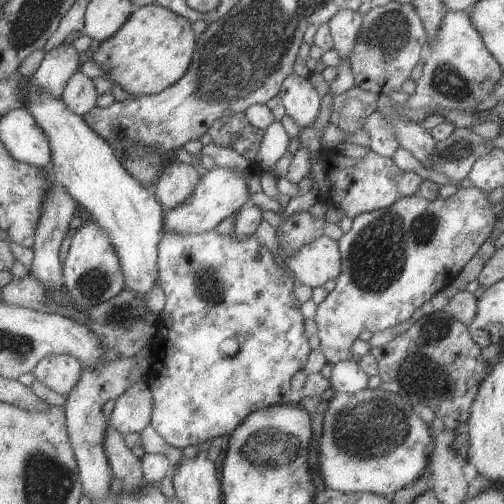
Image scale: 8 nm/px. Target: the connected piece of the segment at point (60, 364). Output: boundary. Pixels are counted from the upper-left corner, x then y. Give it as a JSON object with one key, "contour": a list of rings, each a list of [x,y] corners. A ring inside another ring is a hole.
{"contour":[[[48,355],[34,366],[32,374],[53,392],[66,396],[79,382],[82,366],[69,355]]]}

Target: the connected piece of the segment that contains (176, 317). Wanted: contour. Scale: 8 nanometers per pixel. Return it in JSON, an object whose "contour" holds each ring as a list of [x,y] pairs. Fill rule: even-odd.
{"contour":[[[215,229],[199,234],[173,234],[163,232],[157,246],[156,283],[165,294],[165,305],[158,314],[158,336],[152,341],[149,354],[149,370],[145,380],[151,394],[150,425],[171,447],[183,449],[197,446],[206,440],[229,436],[239,424],[253,412],[274,405],[292,405],[291,376],[305,367],[309,351],[308,335],[305,334],[304,318],[300,312],[300,303],[293,296],[293,286],[297,285],[293,276],[275,264],[271,252],[257,241],[254,234],[247,238],[237,238],[233,234],[217,234]]]}

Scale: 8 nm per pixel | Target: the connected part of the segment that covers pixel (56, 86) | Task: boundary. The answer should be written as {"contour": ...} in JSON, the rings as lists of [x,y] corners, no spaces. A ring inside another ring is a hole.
{"contour":[[[69,38],[53,50],[45,52],[39,68],[30,77],[31,86],[60,98],[65,82],[77,71],[78,64],[79,53]]]}

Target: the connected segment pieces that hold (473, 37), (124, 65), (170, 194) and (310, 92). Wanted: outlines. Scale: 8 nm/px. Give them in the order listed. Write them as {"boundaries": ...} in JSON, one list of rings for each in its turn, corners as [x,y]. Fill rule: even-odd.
{"boundaries":[[[[446,11],[435,34],[435,40],[424,48],[421,61],[423,74],[416,82],[415,92],[409,94],[405,102],[392,102],[393,115],[399,115],[405,121],[418,123],[435,110],[470,112],[475,114],[478,104],[489,95],[495,82],[501,80],[502,69],[491,52],[483,45],[479,32],[475,30],[469,18],[469,11]]],[[[153,3],[137,8],[127,22],[111,34],[111,38],[99,43],[91,60],[108,74],[105,78],[120,86],[125,93],[153,95],[175,84],[185,74],[195,42],[195,32],[187,18]]],[[[175,161],[163,167],[154,195],[163,212],[183,204],[183,200],[195,190],[199,180],[199,174],[188,163]]],[[[289,74],[277,97],[281,100],[287,116],[297,124],[300,129],[312,126],[319,114],[320,97],[311,86],[309,78],[301,78],[297,74]]]]}

